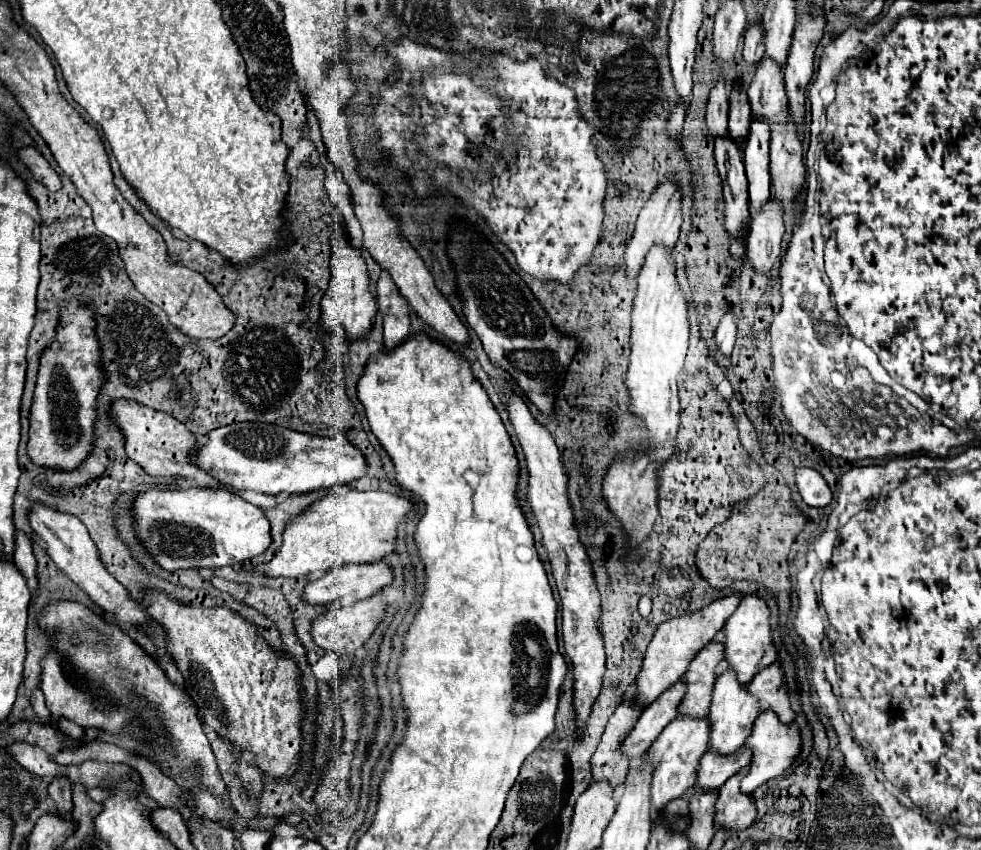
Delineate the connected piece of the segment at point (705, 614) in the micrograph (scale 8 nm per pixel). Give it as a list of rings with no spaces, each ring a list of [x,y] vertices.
[[[733,592],[731,596],[725,596],[725,598],[719,598],[719,600],[711,602],[703,610],[671,618],[671,620],[663,622],[657,628],[657,632],[655,632],[655,636],[653,636],[649,648],[647,648],[647,654],[645,654],[645,660],[643,660],[643,668],[641,668],[639,676],[637,676],[637,684],[639,684],[639,688],[637,688],[637,692],[639,692],[639,706],[651,704],[663,690],[667,690],[671,684],[675,684],[687,672],[687,666],[691,664],[691,660],[723,628],[723,624],[727,622],[727,618],[739,606],[741,598],[743,598],[743,594]]]

